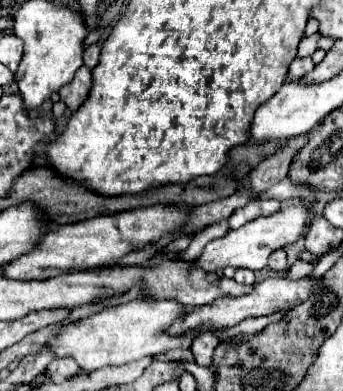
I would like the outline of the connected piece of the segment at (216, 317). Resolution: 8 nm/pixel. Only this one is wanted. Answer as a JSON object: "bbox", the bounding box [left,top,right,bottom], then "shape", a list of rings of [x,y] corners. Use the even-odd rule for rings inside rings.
{"bbox":[170,275,320,335],"shape":[[[272,275],[272,277],[266,277],[264,281],[260,281],[256,285],[256,289],[250,293],[250,295],[244,295],[244,297],[224,297],[224,299],[216,299],[214,303],[210,305],[202,305],[202,307],[194,307],[192,313],[186,315],[184,321],[180,323],[174,323],[170,327],[170,333],[172,335],[180,335],[192,327],[198,327],[198,325],[206,325],[206,327],[212,327],[216,331],[222,331],[226,327],[232,327],[236,323],[240,323],[242,319],[246,317],[260,317],[260,315],[270,315],[274,311],[288,311],[300,303],[304,303],[312,291],[316,289],[316,283],[320,283],[320,279],[314,279],[314,277],[302,277],[298,281],[294,279],[288,279],[284,275]]]}

